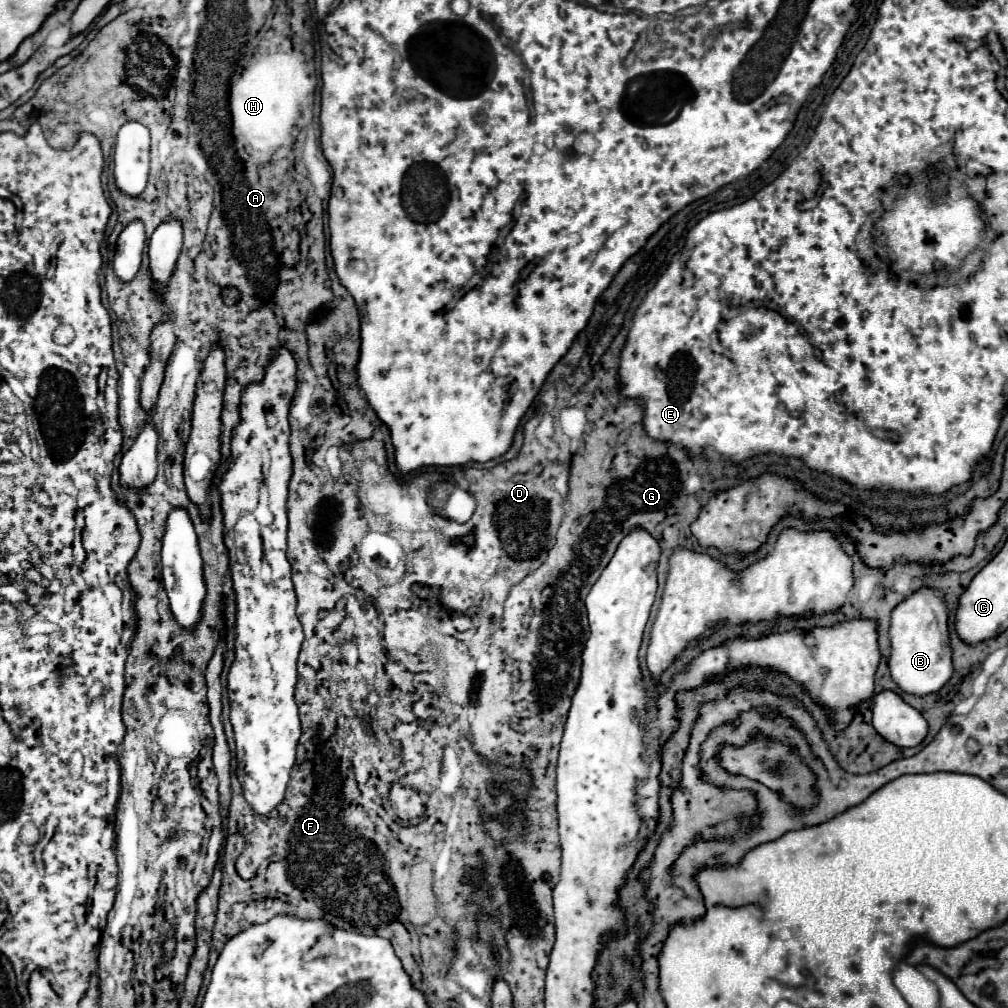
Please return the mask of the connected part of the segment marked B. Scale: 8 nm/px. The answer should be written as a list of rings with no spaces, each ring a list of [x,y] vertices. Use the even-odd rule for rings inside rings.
[[[921,587],[909,597],[905,597],[891,613],[891,657],[889,657],[889,671],[893,681],[905,691],[913,695],[929,695],[939,691],[953,675],[953,651],[949,643],[949,623],[947,623],[947,601],[943,601],[943,593],[933,587]]]

